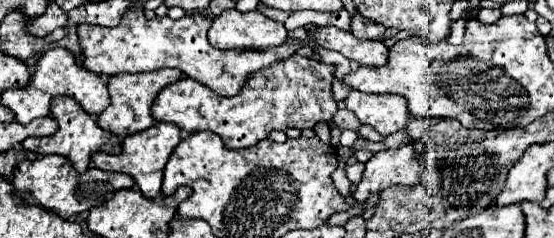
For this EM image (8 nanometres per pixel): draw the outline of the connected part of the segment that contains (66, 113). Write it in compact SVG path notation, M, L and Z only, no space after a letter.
M59 95L59 97L53 97L51 101L51 115L57 119L59 123L59 129L57 133L49 135L49 137L29 137L25 139L21 145L27 149L27 151L35 151L35 153L43 153L43 155L51 155L51 153L57 153L57 155L63 155L67 157L73 167L77 171L85 171L91 163L91 155L97 153L97 151L105 151L105 153L119 153L121 151L121 143L123 139L121 137L115 137L113 133L107 133L103 131L95 117L87 115L87 111L83 111L83 107L73 99L73 97L65 97L65 95Z

